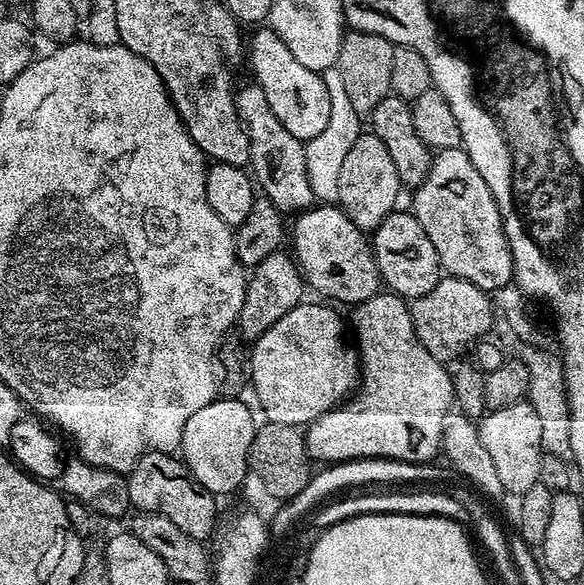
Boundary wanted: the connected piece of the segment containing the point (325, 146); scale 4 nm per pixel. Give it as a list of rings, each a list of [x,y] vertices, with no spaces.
[[[337,67],[325,69],[321,74],[324,87],[328,87],[328,99],[332,103],[332,108],[328,111],[328,123],[324,126],[324,131],[320,131],[316,139],[305,142],[308,183],[312,183],[315,202],[334,203],[340,195],[340,171],[344,168],[344,159],[348,151],[352,151],[356,139],[363,133],[364,121],[352,107],[348,93],[344,91],[343,76]]]

